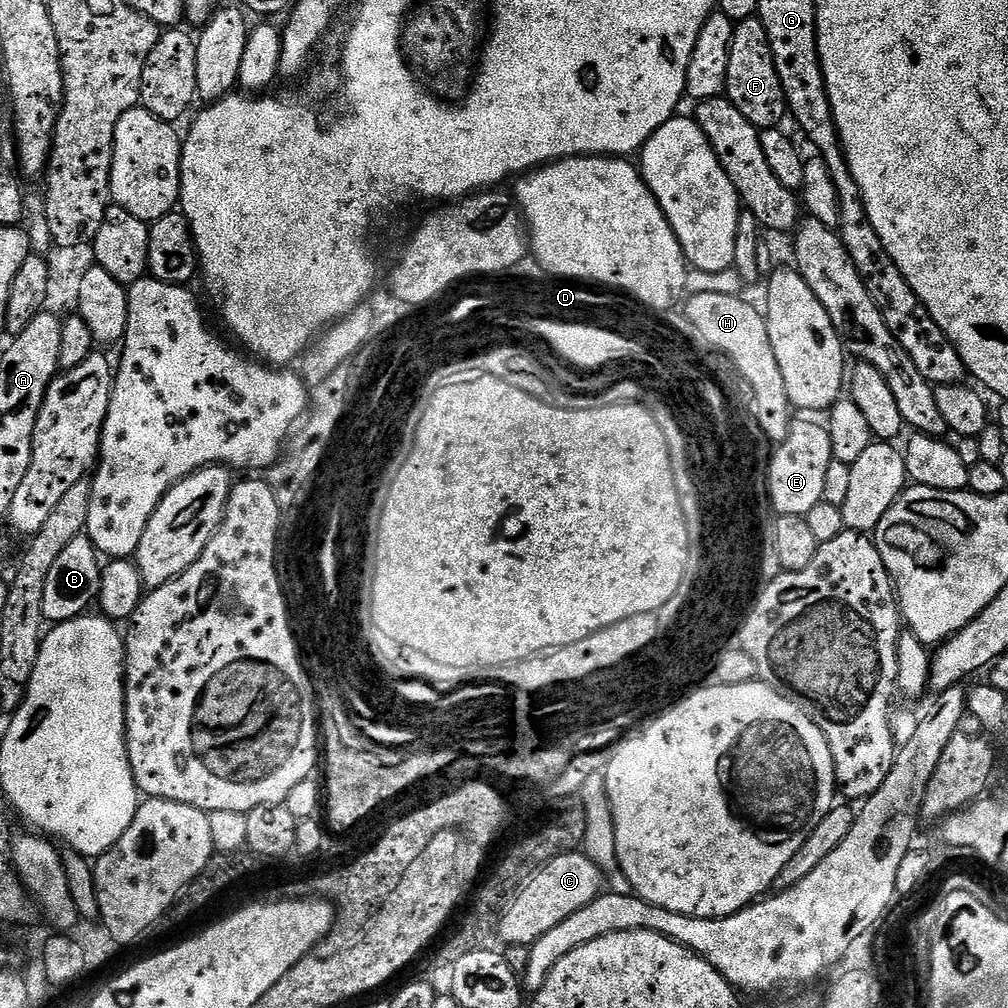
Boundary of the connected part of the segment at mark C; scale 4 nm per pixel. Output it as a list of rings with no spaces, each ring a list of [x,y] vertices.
[[[583,851],[567,852],[549,862],[528,885],[520,891],[518,898],[506,909],[500,919],[498,936],[504,939],[505,945],[531,945],[546,930],[558,926],[558,922],[570,918],[574,910],[582,910],[586,902],[600,895],[605,887],[606,877],[600,867]]]

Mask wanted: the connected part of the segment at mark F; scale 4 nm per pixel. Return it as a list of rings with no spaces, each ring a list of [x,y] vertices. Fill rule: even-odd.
[[[758,18],[742,20],[736,24],[730,46],[726,98],[731,104],[738,106],[742,114],[746,114],[755,128],[761,130],[777,127],[781,123],[780,119],[788,112],[788,101],[784,99],[782,82],[774,66],[774,54],[770,50],[768,35]]]

